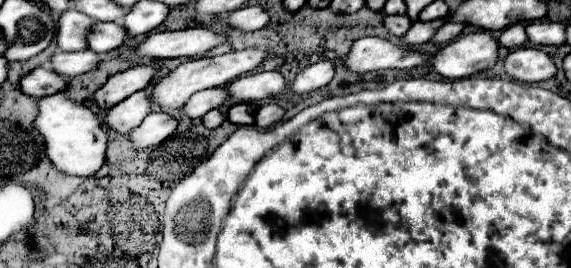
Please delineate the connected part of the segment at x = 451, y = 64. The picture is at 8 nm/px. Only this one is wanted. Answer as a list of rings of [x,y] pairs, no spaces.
[[[489,32],[467,34],[443,46],[433,56],[433,68],[449,80],[469,78],[495,66],[497,48],[499,44],[489,36]]]

